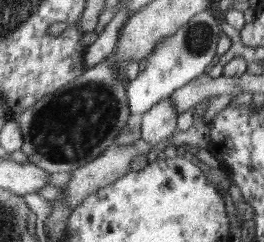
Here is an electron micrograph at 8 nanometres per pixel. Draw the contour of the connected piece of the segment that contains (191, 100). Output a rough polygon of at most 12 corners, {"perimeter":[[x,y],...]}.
{"perimeter":[[197,77],[168,96],[177,114],[203,99],[242,93],[240,77]]}

